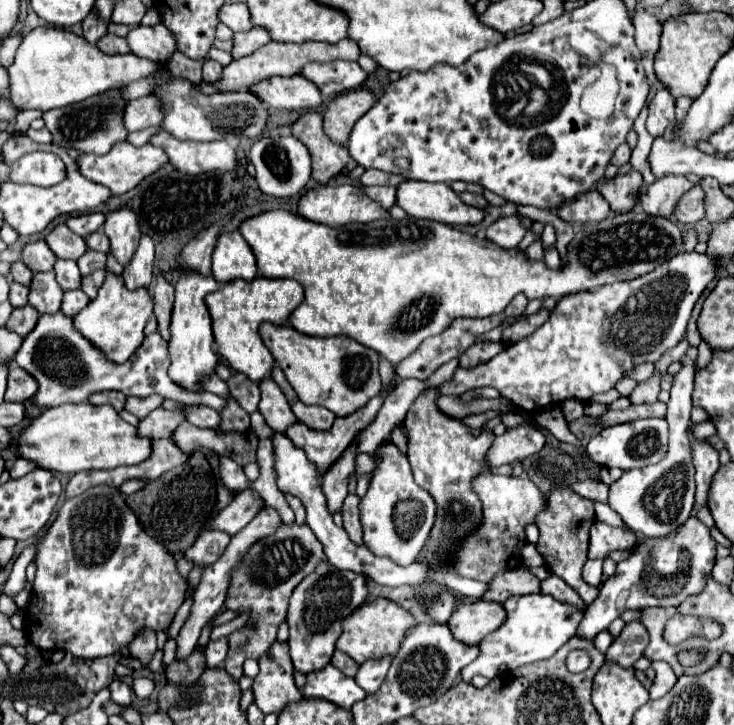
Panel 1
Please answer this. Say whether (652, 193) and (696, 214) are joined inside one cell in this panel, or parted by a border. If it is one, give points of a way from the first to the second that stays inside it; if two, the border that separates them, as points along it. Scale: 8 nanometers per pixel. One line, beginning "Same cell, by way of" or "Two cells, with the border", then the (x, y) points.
Two cells, with the border (672, 219), (673, 210), (676, 206), (676, 201), (679, 201), (680, 197), (683, 196), (683, 194), (685, 192), (688, 192), (689, 190)

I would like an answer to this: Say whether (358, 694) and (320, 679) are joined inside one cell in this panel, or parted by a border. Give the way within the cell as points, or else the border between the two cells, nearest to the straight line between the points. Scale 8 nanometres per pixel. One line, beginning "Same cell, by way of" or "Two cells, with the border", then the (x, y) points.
Same cell, by way of (354, 689)

